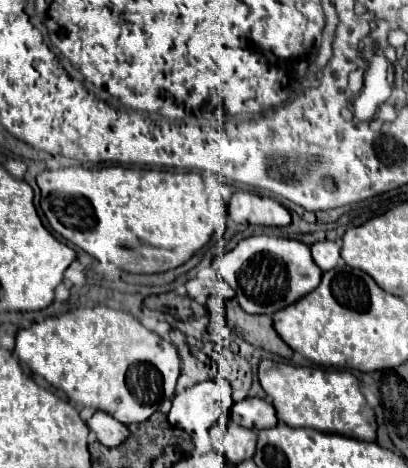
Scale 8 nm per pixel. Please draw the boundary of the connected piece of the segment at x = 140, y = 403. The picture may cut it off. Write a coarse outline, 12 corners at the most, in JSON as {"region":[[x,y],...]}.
{"region":[[79,308],[17,334],[79,406],[145,422],[177,348],[129,312]]}

